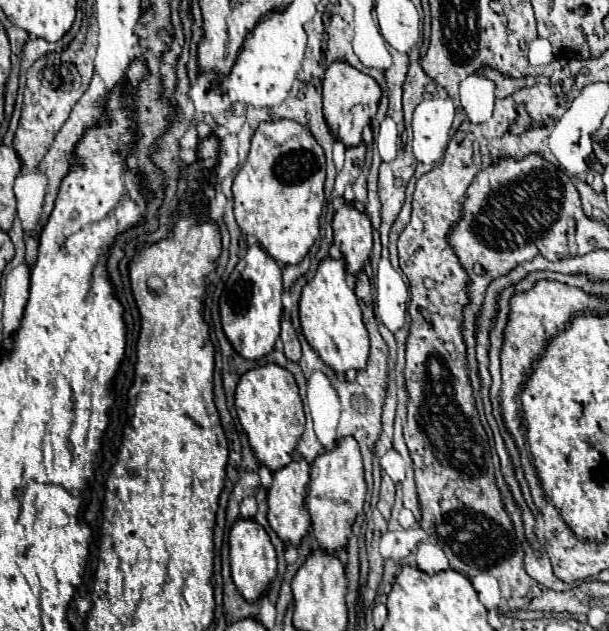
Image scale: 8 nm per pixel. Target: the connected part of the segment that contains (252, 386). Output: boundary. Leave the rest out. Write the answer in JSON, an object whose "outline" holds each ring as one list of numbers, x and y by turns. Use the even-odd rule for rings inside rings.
{"outline":[[263,365,247,371,235,391,235,407,253,455,271,473,293,461,293,451,305,431,305,413,299,389,289,371,279,365]]}

